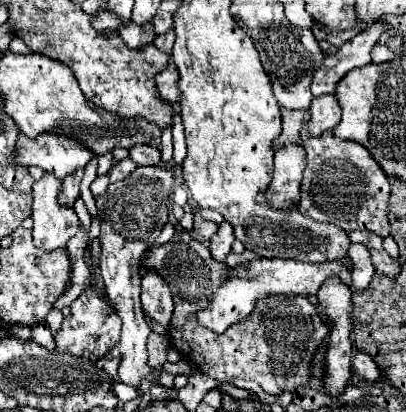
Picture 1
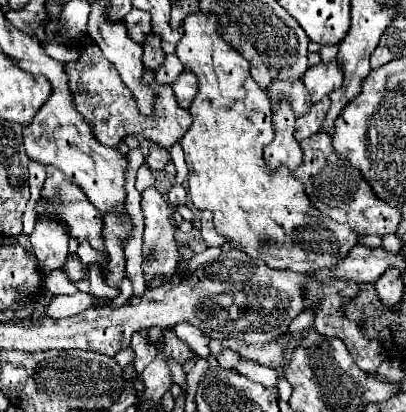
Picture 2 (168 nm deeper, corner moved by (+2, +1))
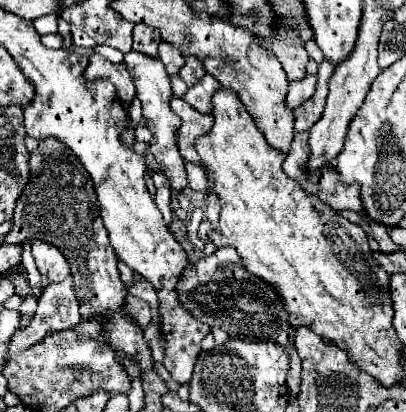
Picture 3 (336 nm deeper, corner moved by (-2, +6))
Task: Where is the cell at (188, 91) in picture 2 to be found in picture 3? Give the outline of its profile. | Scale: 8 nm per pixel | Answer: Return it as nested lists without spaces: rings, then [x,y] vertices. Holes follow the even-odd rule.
[[[206,74],[204,78],[200,78],[192,88],[188,88],[188,92],[182,96],[190,106],[194,106],[198,112],[202,114],[210,114],[210,98],[212,98],[212,92],[220,88],[220,82]]]

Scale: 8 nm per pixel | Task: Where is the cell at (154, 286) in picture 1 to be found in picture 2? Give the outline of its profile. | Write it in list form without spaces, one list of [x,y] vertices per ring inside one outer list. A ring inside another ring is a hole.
[[[148,187],[142,193],[142,211],[146,219],[144,229],[144,255],[152,261],[146,261],[142,265],[146,281],[150,281],[156,275],[170,277],[176,271],[176,265],[180,261],[178,245],[174,239],[174,221],[168,209],[168,201],[164,195],[158,193],[156,187]]]

